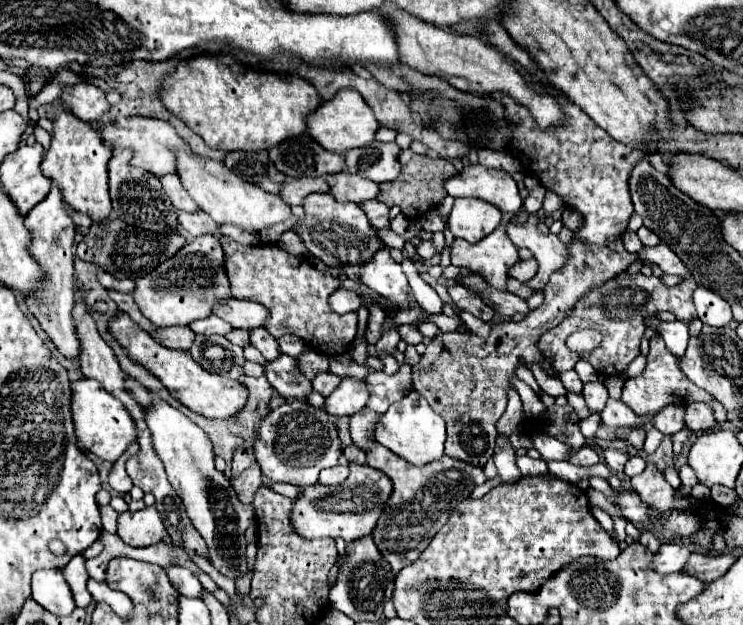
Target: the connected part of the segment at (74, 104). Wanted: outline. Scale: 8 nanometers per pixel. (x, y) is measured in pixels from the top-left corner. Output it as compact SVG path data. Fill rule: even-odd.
M78 84L66 88L62 102L68 106L68 110L74 112L74 116L78 114L78 118L86 122L98 122L110 110L110 102L106 100L104 90L94 84Z

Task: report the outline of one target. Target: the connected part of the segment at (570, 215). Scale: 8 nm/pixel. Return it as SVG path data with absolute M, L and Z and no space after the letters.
M566 208L562 212L562 222L570 230L578 230L582 226L582 214L578 214L578 210L574 210L574 208Z

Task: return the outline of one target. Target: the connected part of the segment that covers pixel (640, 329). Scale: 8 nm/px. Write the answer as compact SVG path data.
M620 274L612 280L608 280L598 290L592 290L588 296L584 296L574 306L570 318L566 318L554 330L546 332L540 338L538 348L542 352L552 352L554 354L552 366L558 374L564 372L564 370L572 370L574 364L578 362L578 354L574 354L566 348L566 336L570 336L576 330L594 328L594 330L602 332L604 344L600 348L596 348L594 352L584 354L584 358L594 366L594 370L600 376L618 376L640 354L640 340L644 338L644 328L646 328L646 318L648 316L654 316L658 312L668 310L680 322L690 324L692 320L696 320L696 310L694 310L694 302L692 302L692 292L696 290L696 286L698 284L694 282L694 278L686 278L678 286L670 288L670 286L664 286L660 282L660 278L656 278L656 276L644 276L644 274L624 276L624 274Z

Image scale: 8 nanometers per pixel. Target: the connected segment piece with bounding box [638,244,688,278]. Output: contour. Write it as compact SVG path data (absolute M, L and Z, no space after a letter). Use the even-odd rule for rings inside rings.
M660 244L654 248L642 248L638 254L642 256L642 260L660 266L664 274L676 274L680 278L686 278L688 274L686 266L682 266L682 260L678 260L678 256L666 244Z

